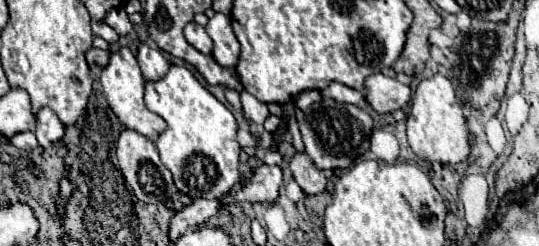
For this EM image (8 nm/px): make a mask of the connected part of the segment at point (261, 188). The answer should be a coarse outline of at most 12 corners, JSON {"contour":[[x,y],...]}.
{"contour":[[262,164],[248,186],[224,194],[220,208],[234,202],[276,202],[280,166]]}

